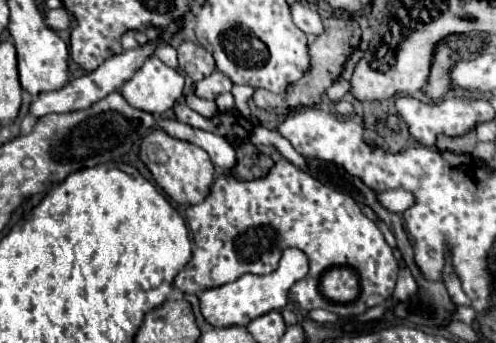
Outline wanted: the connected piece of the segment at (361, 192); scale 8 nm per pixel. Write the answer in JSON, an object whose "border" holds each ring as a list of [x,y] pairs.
{"border":[[[310,160],[308,162],[308,174],[316,180],[320,180],[326,186],[336,188],[342,194],[348,194],[352,198],[358,200],[358,204],[368,204],[386,224],[390,224],[392,234],[396,236],[398,242],[398,250],[400,252],[412,252],[412,244],[408,240],[408,234],[404,232],[402,226],[402,218],[398,214],[390,214],[380,202],[378,202],[378,194],[374,190],[370,190],[360,178],[350,176],[342,166],[332,164],[332,162],[324,162],[324,160]]]}

